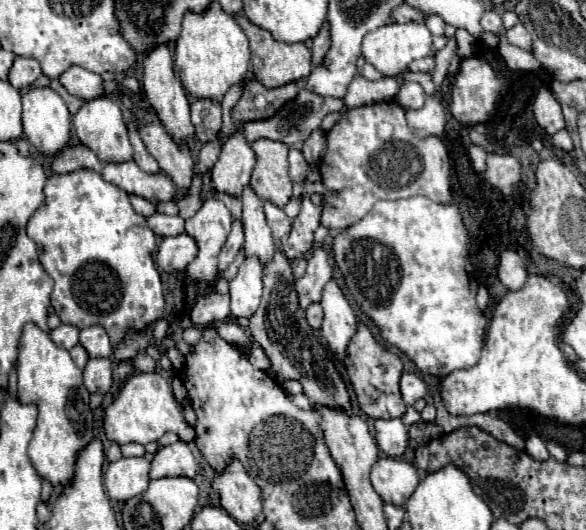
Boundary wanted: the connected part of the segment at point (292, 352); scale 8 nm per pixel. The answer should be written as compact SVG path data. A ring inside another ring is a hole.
M274 252L272 260L264 264L264 294L260 308L250 318L250 332L252 338L264 348L266 356L270 358L268 374L278 378L280 382L298 380L304 388L304 394L310 398L314 406L326 408L340 408L340 412L352 414L350 394L342 380L338 366L334 364L330 352L322 346L316 332L306 322L306 310L300 308L296 288L294 288L294 274L292 264L282 252Z

